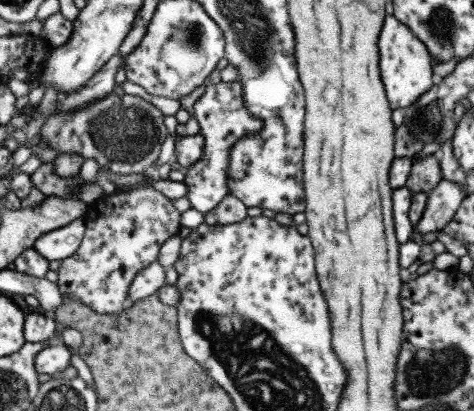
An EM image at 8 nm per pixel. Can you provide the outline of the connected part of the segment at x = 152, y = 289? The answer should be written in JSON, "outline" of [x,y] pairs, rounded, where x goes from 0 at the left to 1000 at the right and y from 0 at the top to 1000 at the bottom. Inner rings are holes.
{"outline":[[[327,633],[278,679],[270,703],[270,742],[327,715],[348,689],[350,652]]]}

